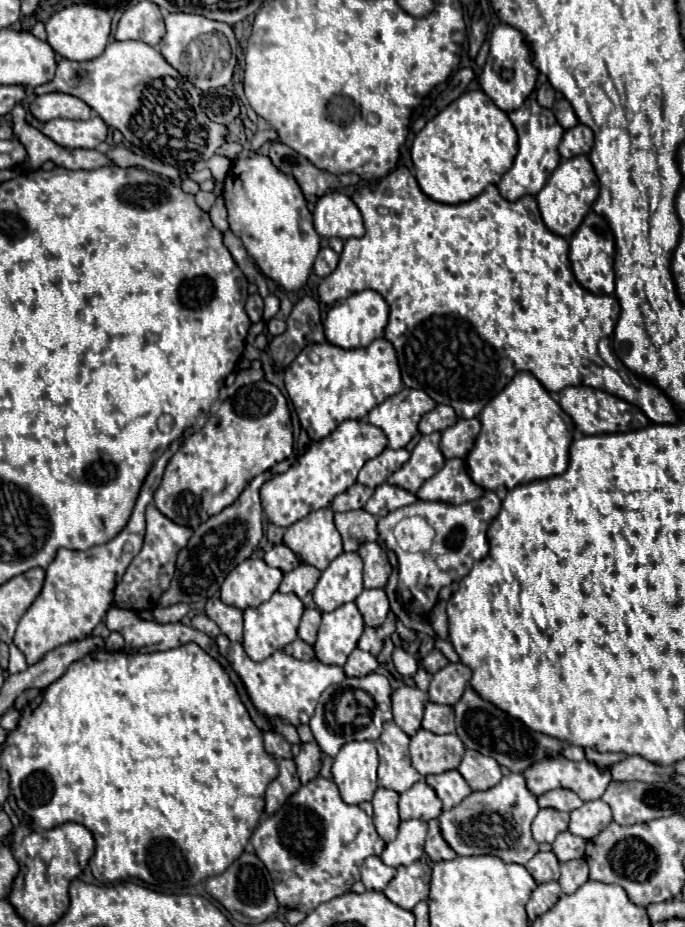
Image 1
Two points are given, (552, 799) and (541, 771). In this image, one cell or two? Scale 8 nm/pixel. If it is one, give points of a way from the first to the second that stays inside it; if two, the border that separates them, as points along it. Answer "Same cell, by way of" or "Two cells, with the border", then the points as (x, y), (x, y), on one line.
Two cells, with the border (537, 797), (556, 788), (565, 788), (576, 792), (585, 803)

